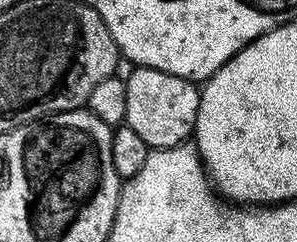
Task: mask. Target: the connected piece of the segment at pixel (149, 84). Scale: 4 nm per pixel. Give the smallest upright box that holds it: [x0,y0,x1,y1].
[125,67,200,150]

